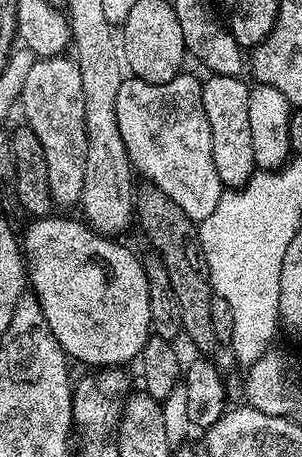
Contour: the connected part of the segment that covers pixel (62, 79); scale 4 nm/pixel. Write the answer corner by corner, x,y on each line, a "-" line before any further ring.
60,54
36,59
25,77
21,97
26,127
37,134
41,150
45,150
45,170
49,170
49,194
52,205
75,204
83,199
85,184
85,90
81,87
81,70
74,59

